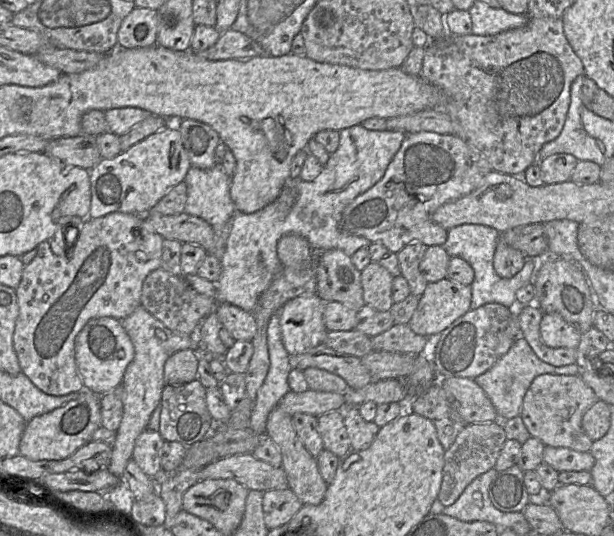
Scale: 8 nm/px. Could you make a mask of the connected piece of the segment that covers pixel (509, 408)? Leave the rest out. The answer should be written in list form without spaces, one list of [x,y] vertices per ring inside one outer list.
[[[519,336],[512,347],[493,366],[474,381],[484,390],[492,402],[500,421],[521,415],[524,396],[532,381],[542,374],[579,375],[580,367],[575,364],[552,366],[540,360],[525,338]]]

